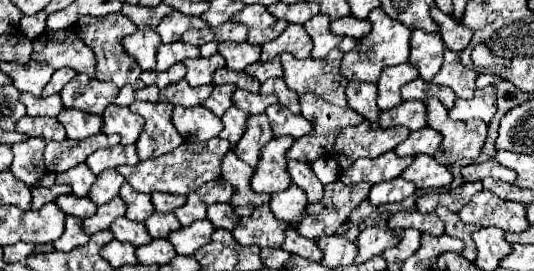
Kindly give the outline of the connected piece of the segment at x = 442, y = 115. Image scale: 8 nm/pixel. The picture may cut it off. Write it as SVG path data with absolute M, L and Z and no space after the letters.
M431 97L427 103L429 127L443 135L443 143L433 155L437 163L451 167L461 159L477 159L487 139L487 123L483 121L453 121L447 107Z

